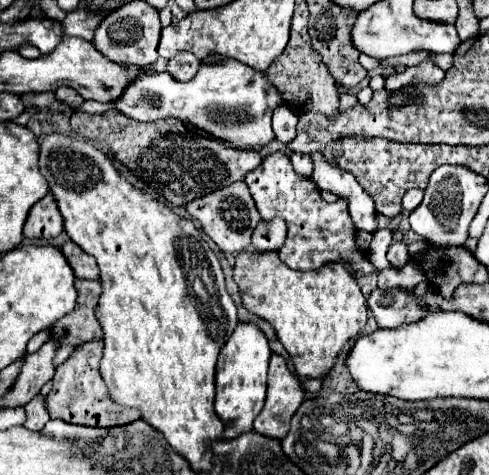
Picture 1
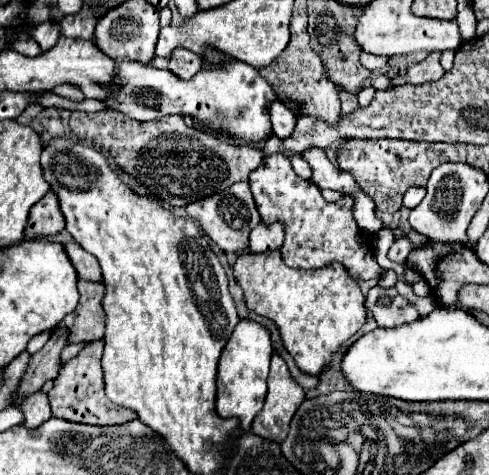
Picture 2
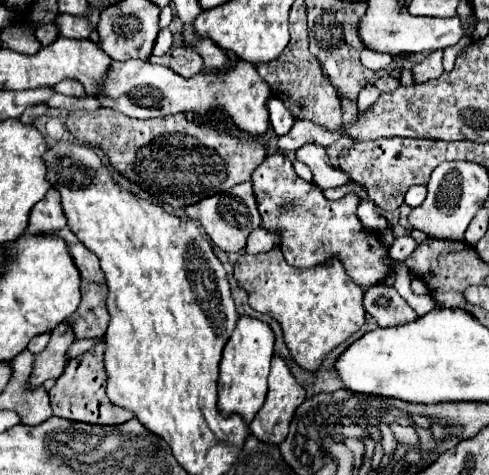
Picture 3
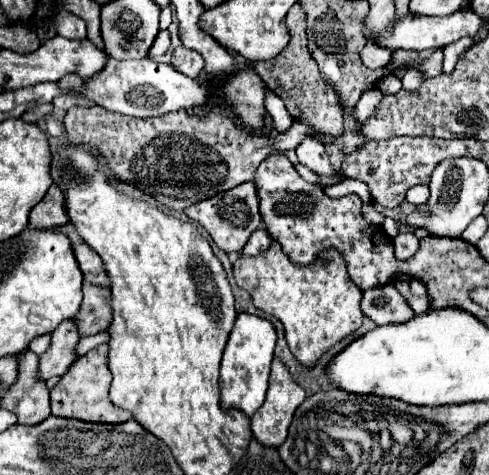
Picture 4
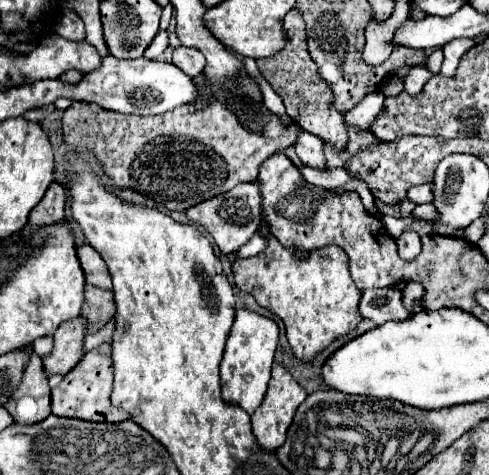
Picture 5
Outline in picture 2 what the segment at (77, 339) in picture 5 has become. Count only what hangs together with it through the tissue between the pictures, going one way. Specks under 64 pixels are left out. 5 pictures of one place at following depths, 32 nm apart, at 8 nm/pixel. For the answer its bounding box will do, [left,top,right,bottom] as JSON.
[16,330,68,400]

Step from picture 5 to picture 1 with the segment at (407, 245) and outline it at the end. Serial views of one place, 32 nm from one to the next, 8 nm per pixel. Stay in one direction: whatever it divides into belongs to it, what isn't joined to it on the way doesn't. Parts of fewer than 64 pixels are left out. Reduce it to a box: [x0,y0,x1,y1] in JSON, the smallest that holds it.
[386,242,408,268]

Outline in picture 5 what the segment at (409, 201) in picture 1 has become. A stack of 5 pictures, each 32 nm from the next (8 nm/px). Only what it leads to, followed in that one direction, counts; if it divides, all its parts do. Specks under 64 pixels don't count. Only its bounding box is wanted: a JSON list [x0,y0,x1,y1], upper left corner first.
[407,184,432,205]

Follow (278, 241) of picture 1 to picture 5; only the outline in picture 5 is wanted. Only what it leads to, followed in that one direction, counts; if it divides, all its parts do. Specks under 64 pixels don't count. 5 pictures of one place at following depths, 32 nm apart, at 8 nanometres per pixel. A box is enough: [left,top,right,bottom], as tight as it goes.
[238,232,266,258]

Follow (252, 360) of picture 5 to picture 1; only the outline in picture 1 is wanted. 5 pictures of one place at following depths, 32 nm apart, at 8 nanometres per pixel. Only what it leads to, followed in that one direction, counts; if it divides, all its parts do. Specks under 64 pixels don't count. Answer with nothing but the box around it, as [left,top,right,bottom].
[214,324,270,440]

